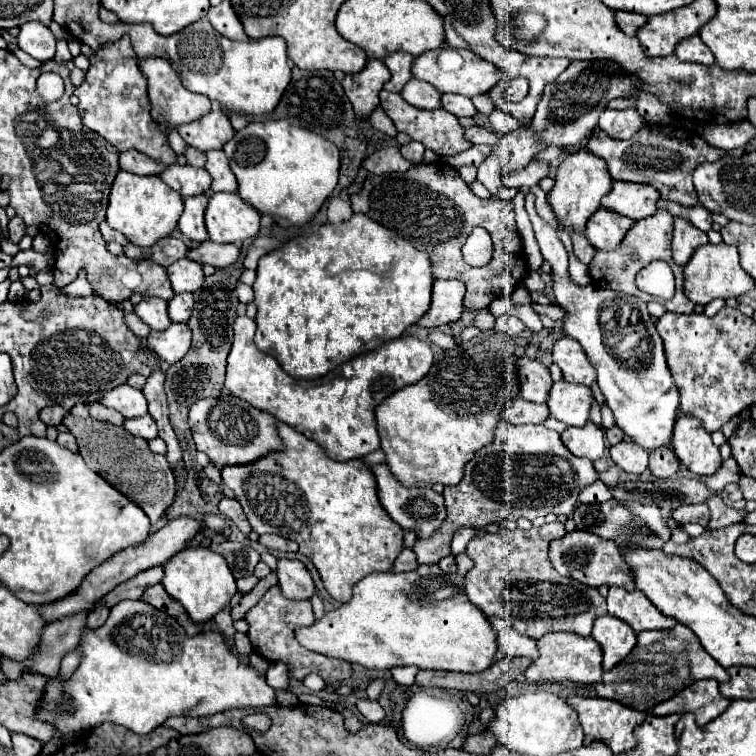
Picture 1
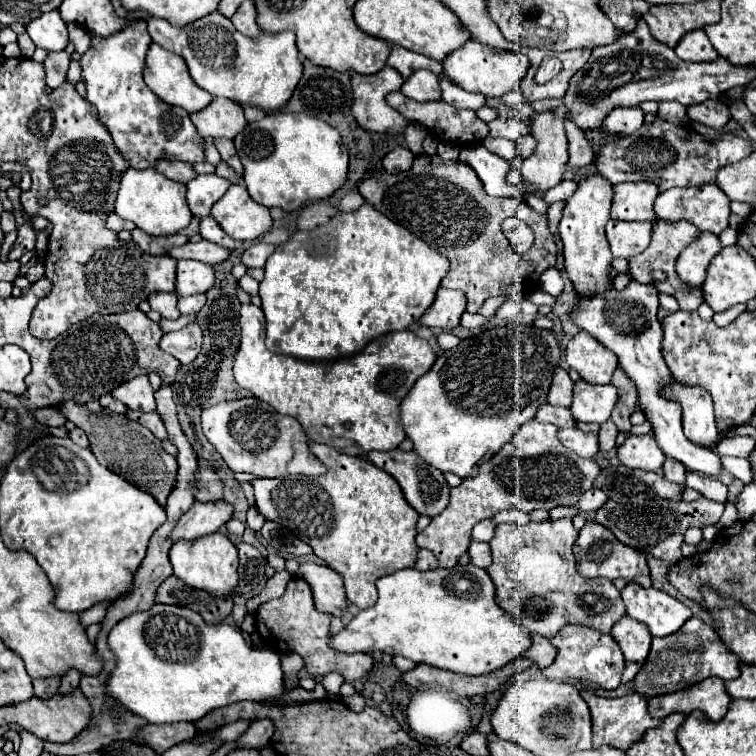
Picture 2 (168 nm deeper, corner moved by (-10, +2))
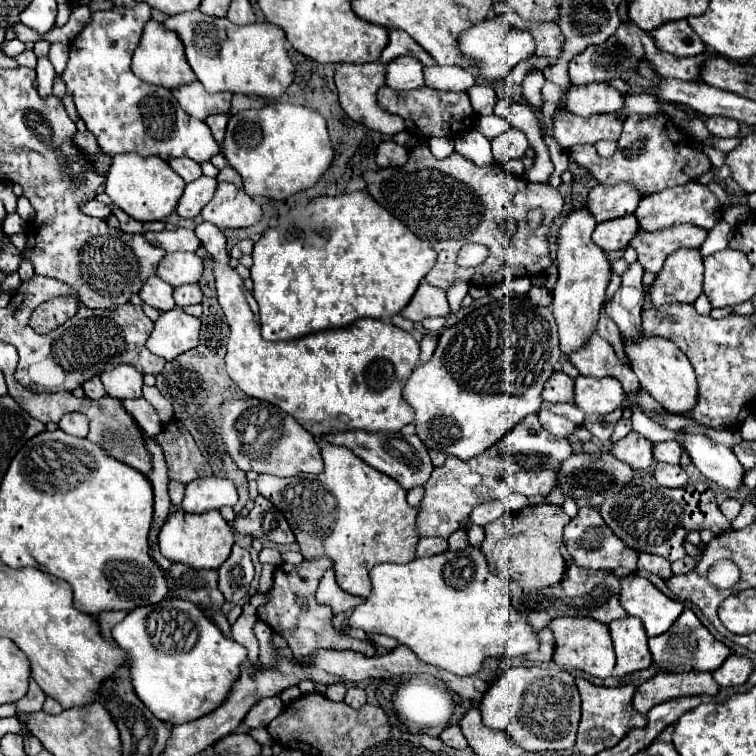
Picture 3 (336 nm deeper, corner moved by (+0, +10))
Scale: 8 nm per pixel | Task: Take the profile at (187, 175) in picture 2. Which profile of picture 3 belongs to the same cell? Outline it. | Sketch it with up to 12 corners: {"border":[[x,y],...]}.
{"border":[[171,158],[169,166],[185,180],[197,180],[201,166],[191,158]]}

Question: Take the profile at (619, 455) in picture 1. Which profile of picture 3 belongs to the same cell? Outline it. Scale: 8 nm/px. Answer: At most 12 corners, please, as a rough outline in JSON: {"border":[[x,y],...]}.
{"border":[[633,430],[609,454],[637,470],[653,464],[653,444]]}

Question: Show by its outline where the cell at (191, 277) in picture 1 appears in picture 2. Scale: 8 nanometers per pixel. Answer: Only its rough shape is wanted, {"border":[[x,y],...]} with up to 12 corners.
{"border":[[197,260],[177,262],[175,294],[207,292],[213,268]]}

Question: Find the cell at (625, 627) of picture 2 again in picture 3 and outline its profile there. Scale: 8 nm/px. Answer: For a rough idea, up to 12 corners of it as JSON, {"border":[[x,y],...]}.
{"border":[[633,616],[609,624],[613,676],[651,664],[647,632]]}

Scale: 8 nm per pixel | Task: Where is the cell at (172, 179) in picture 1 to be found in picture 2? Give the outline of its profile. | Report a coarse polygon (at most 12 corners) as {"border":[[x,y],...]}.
{"border":[[199,174],[187,184],[193,216],[205,218],[231,182]]}

